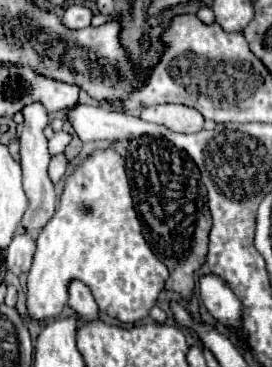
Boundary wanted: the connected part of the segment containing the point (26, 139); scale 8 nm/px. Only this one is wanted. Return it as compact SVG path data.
M30 105L30 107L24 107L22 109L22 115L24 115L24 125L20 129L20 165L22 165L22 175L24 175L24 191L30 199L30 205L22 217L22 227L28 231L28 233L34 233L34 231L40 231L48 219L54 215L54 209L56 209L56 201L58 201L58 195L54 193L54 183L50 181L48 177L48 163L50 163L50 153L48 153L48 141L44 137L44 127L48 125L48 115L44 113L44 107L42 105Z

